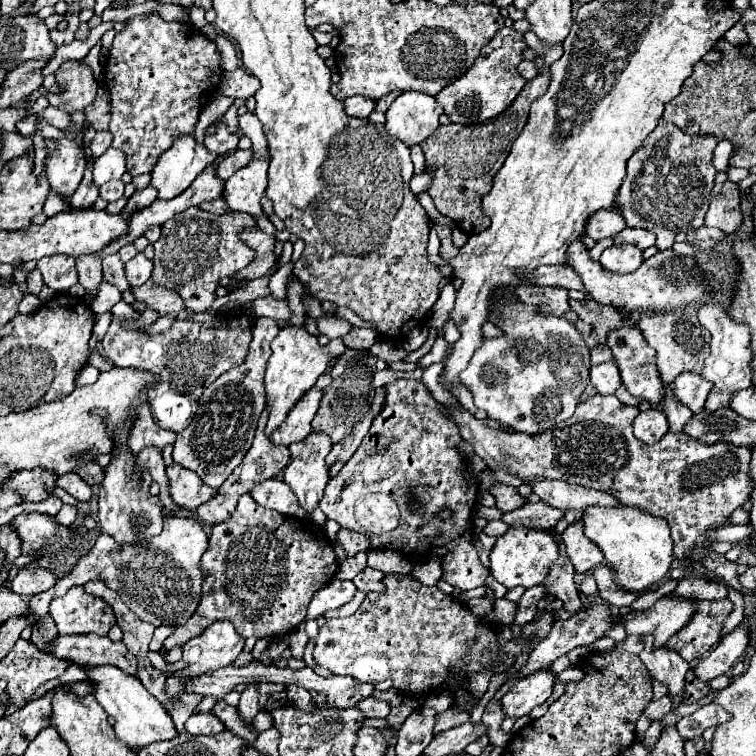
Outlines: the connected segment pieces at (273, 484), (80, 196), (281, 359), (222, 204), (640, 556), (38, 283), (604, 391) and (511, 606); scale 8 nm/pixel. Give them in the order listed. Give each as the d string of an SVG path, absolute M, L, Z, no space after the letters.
M268 479L258 483L250 495L254 501L266 509L274 509L282 515L294 515L294 517L308 517L308 513L298 505L298 499L294 497L292 489L286 487L282 479Z
M90 157L88 165L86 165L86 171L84 171L84 177L82 177L78 189L74 191L74 195L70 197L70 203L72 203L74 209L92 207L94 201L96 201L96 197L98 197L98 187L92 181L92 165L94 165L94 159Z
M296 277L290 279L286 287L286 303L292 311L292 317L286 321L286 327L278 331L278 335L272 341L272 355L268 359L268 369L266 369L266 403L270 407L270 419L266 425L266 435L272 435L272 431L286 419L286 413L294 407L294 403L310 389L314 387L316 379L326 371L328 361L334 357L341 356L346 349L341 338L332 339L328 345L320 347L318 339L310 335L304 327L304 321L308 317L304 297L308 297L310 291L306 285L302 285Z
M214 199L214 201L210 201L210 203L202 203L202 207L200 209L204 209L204 211L208 211L208 213L230 213L230 207L228 207L228 203L224 201L224 199Z
M598 507L584 509L584 535L594 541L614 569L616 583L632 593L644 593L668 573L672 563L670 527L662 517L654 517L636 507Z
M34 269L34 271L28 275L28 289L30 289L30 293L32 293L34 297L38 297L38 295L40 295L42 285L44 285L42 275L40 275L40 271L38 271L38 269Z
M614 361L592 365L588 379L598 389L600 395L612 395L622 385L620 371L618 371L618 365Z
M498 599L496 601L494 613L496 613L496 619L500 619L504 625L512 625L514 623L514 611L516 611L516 603L506 601L506 599Z

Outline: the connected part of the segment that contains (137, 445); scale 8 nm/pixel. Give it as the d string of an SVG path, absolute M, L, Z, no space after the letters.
M142 403L136 409L136 417L134 417L134 425L128 433L128 447L132 449L132 453L140 453L144 447L158 447L162 449L168 443L176 441L176 433L174 431L166 431L160 429L154 419L152 413L148 409L148 403Z

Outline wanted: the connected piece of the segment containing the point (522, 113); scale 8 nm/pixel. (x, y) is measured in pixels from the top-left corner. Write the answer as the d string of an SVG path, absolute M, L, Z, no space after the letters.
M526 33L524 39L526 39L526 45L536 51L536 57L544 59L544 69L540 71L540 77L526 83L524 91L514 99L510 109L506 109L498 117L494 117L486 123L478 123L478 125L456 125L456 123L440 125L428 139L424 139L424 143L420 143L424 157L426 157L426 167L434 169L432 183L428 187L428 195L432 197L434 207L442 215L450 217L454 221L454 225L468 235L488 229L490 219L482 211L482 197L492 189L492 179L498 173L498 169L502 167L502 163L506 161L512 141L518 137L518 133L526 125L530 105L546 93L548 83L550 83L552 61L562 57L562 45L548 47L534 33Z

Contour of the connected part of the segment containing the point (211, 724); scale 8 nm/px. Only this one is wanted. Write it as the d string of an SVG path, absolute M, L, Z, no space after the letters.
M194 713L186 721L186 731L190 735L216 735L222 733L224 729L226 729L224 723L212 713Z

